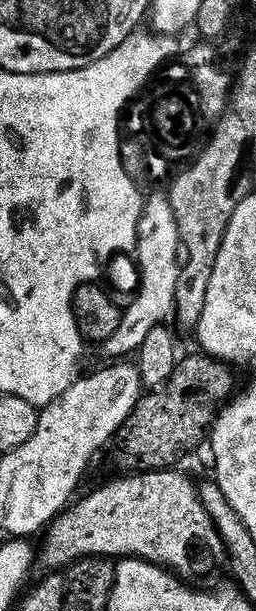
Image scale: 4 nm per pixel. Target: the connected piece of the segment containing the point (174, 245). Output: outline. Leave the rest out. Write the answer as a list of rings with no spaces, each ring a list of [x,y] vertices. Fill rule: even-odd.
[[[165,194],[154,195],[145,200],[142,216],[138,222],[138,250],[136,258],[142,271],[142,288],[134,296],[132,305],[122,312],[120,329],[104,344],[104,351],[111,355],[111,360],[133,356],[139,352],[148,333],[157,326],[175,318],[178,302],[176,285],[180,281],[183,263],[178,260],[182,248],[180,229],[176,223],[176,213]]]

